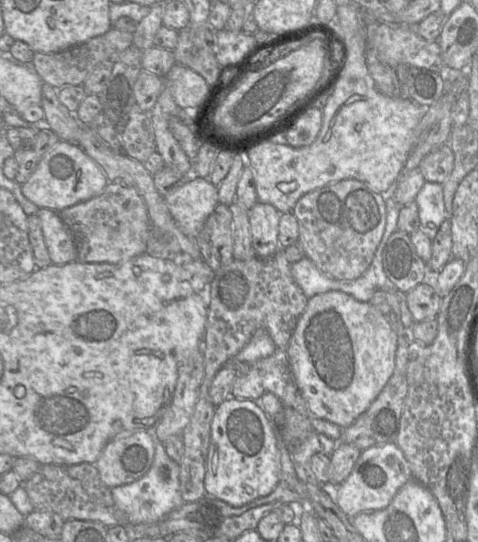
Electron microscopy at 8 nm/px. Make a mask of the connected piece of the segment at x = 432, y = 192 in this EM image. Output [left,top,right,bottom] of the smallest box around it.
[415,181,446,240]

